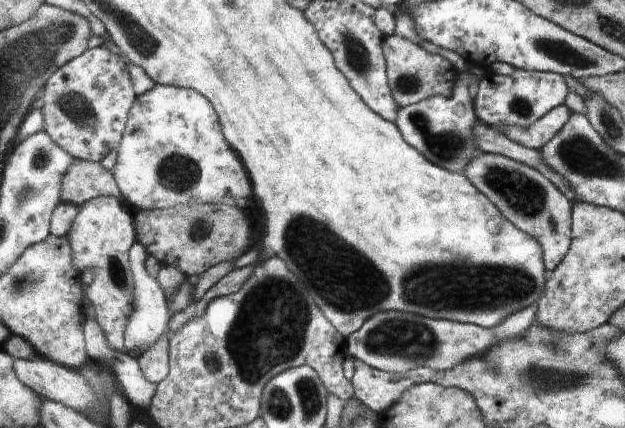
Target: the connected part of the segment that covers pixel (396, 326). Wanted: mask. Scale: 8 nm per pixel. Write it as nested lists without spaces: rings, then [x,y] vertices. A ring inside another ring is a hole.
[[[537,303],[531,304],[490,328],[448,319],[422,318],[400,311],[378,311],[369,316],[360,329],[347,336],[347,354],[389,373],[405,374],[416,367],[450,370],[470,357],[489,351],[503,340],[525,335],[536,320],[538,307]]]

